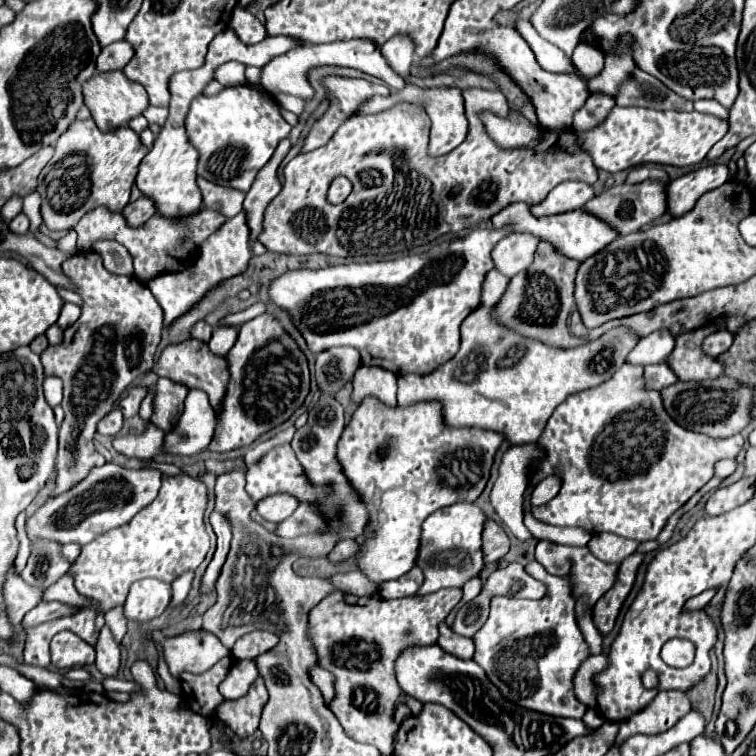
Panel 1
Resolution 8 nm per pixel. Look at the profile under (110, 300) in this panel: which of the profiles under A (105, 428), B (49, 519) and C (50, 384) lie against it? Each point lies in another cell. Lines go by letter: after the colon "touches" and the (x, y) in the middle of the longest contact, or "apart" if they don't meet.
A: touches (102, 418)
B: touches (79, 482)
C: touches (62, 384)

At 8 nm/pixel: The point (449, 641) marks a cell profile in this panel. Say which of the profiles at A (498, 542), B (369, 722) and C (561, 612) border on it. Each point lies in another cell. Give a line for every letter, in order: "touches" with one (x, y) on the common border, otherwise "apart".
A: apart
B: touches (438, 631)
C: touches (474, 647)

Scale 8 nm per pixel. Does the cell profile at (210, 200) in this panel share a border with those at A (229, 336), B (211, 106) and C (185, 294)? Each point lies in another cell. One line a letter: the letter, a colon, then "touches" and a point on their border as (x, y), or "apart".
A: apart
B: touches (221, 184)
C: touches (235, 214)

